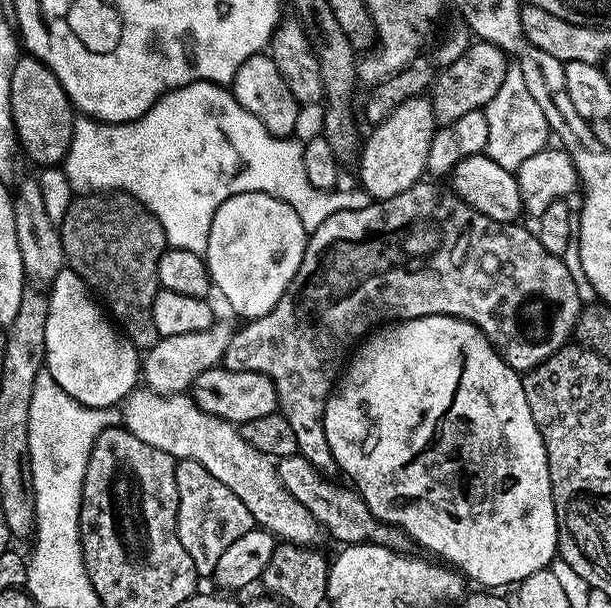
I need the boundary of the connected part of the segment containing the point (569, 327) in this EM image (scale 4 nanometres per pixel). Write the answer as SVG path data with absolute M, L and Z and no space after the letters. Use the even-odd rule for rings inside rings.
M421 180L417 184L413 184L413 188L405 188L405 192L392 198L372 200L365 208L337 212L333 216L329 216L329 220L325 220L325 224L321 224L321 228L310 231L305 256L301 260L301 268L297 268L297 276L293 276L293 280L287 291L281 296L281 300L277 300L275 307L265 316L250 319L246 324L243 324L240 330L238 327L232 333L229 344L225 348L225 356L221 363L224 370L261 372L273 380L279 397L278 413L282 414L283 418L289 422L289 428L293 428L293 436L297 436L298 454L309 464L313 464L313 468L317 468L324 476L334 475L331 473L336 473L337 470L335 457L329 448L329 440L325 436L325 428L323 427L323 413L327 407L325 400L331 396L331 391L340 377L341 367L344 365L349 351L364 335L374 331L380 324L390 324L396 320L433 316L434 314L460 318L473 323L490 340L492 346L499 351L499 355L514 370L520 372L526 372L533 369L534 366L540 366L549 356L553 356L553 352L568 345L569 339L574 335L575 322L581 313L581 303L577 284L573 284L573 276L569 276L569 268L564 264L562 257L553 252L545 252L545 248L541 248L541 240L537 240L528 227L526 230L525 227L519 226L520 224L489 220L489 216L466 206L456 194L451 193L450 189L443 187L442 190L441 187L434 186L433 183L427 181L431 180ZM319 334L331 338L331 351L328 352L327 358L323 359L319 359ZM303 413L311 414L311 418L302 418L299 414Z

